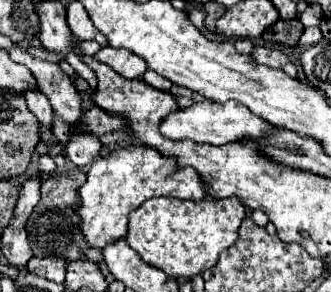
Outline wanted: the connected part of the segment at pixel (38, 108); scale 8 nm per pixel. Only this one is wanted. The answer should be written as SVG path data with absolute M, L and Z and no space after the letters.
M29 90L29 94L23 94L23 98L27 100L27 106L29 106L29 110L39 118L39 122L41 122L41 130L39 130L39 134L41 134L41 138L43 140L49 140L51 136L53 136L53 132L51 132L51 118L53 118L53 110L51 110L51 104L49 104L49 100L47 100L47 96L43 94L43 92L39 92L39 90Z

